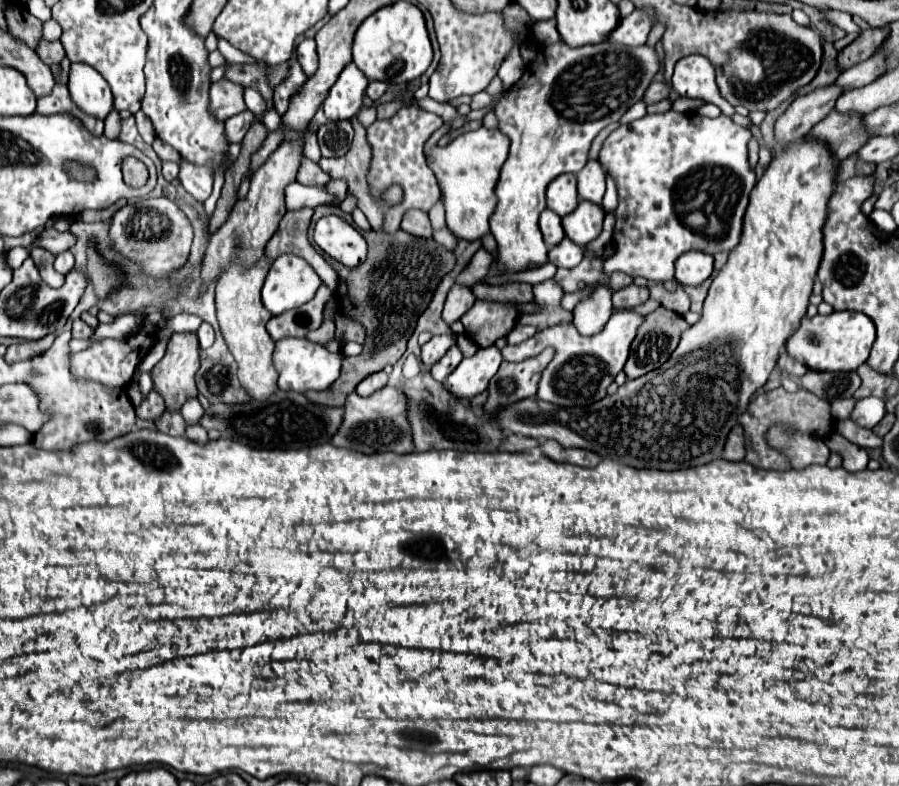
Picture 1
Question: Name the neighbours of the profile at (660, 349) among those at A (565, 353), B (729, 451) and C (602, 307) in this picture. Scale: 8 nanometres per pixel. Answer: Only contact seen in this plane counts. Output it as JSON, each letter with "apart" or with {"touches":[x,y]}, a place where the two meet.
{"A":{"touches":[631,343]},"B":"apart","C":"apart"}

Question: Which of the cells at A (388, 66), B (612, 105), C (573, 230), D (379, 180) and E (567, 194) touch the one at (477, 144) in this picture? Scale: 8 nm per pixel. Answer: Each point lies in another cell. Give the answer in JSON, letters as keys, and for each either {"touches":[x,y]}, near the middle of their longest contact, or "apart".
{"A":"apart","B":{"touches":[499,175]},"C":"apart","D":{"touches":[434,175]},"E":"apart"}

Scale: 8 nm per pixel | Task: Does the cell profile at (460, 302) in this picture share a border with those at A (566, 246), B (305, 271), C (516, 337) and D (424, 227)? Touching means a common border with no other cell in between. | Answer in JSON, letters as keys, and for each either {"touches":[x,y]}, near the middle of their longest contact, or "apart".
{"A":"apart","B":"apart","C":"apart","D":"apart"}

